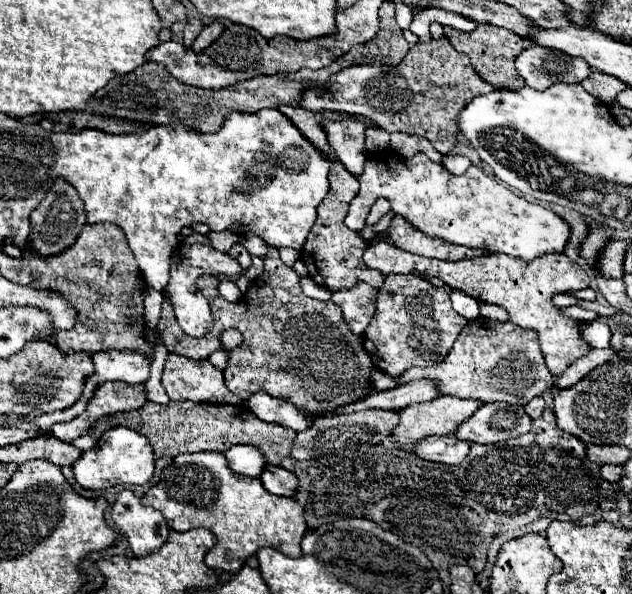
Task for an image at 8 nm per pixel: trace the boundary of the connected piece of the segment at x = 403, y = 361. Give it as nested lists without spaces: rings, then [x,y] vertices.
[[[386,275],[376,303],[376,313],[364,331],[364,347],[372,353],[374,365],[390,377],[400,377],[410,367],[438,365],[466,327],[464,317],[450,305],[450,289],[434,287],[414,275]]]

